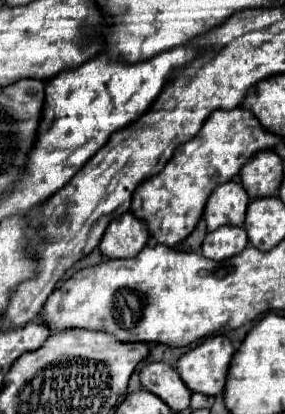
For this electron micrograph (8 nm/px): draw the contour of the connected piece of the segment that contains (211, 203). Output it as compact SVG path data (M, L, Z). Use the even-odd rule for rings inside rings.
M234 180L234 182L220 184L220 188L216 188L212 192L212 196L208 198L206 208L204 208L204 218L206 218L208 230L216 230L224 224L242 226L248 202L250 202L250 198L244 192L240 182Z

